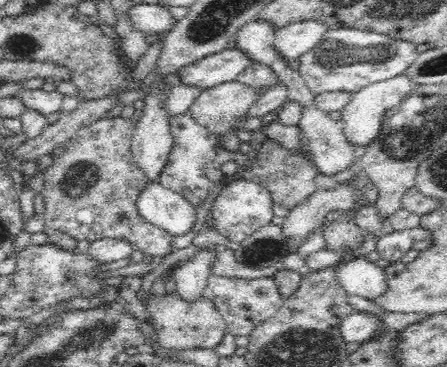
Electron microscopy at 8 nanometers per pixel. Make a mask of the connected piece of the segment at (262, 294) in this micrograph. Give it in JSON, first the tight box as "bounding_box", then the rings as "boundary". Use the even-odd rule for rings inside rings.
{"bounding_box":[206,274,284,336],"boundary":[[[212,274],[209,277],[206,291],[208,300],[212,301],[218,312],[222,315],[227,326],[227,332],[234,336],[247,336],[247,334],[268,317],[284,306],[284,295],[280,293],[274,278],[258,278],[257,280],[244,280],[242,278],[225,278]]]}

